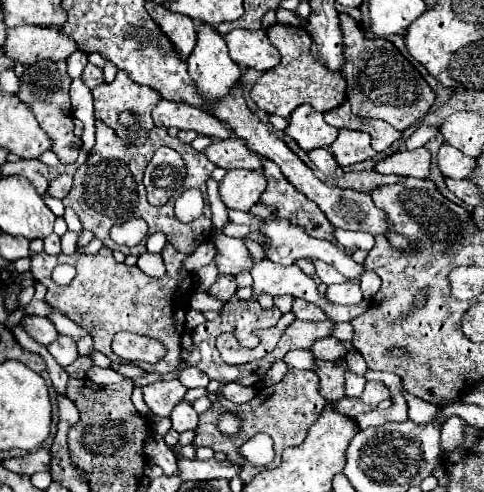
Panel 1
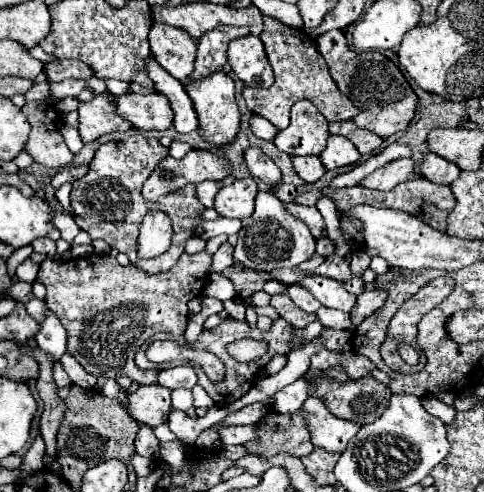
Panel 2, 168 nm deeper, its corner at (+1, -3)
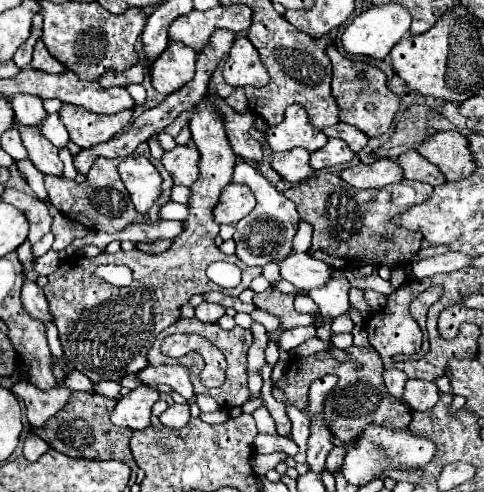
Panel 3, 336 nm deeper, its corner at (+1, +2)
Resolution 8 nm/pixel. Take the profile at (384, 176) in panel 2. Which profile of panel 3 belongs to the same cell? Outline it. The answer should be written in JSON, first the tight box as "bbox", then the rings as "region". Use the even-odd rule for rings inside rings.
{"bbox":[340,158,402,188],"region":[[[378,158],[372,164],[360,164],[354,168],[346,168],[340,172],[344,182],[356,188],[382,188],[388,184],[396,184],[402,180],[402,168],[396,160]]]}

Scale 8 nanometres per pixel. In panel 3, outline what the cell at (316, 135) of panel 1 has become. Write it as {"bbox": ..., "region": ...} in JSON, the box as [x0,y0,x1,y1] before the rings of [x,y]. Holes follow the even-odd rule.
{"bbox":[264,104,328,152],"region":[[[296,104],[286,108],[286,116],[278,126],[266,128],[264,138],[266,138],[272,152],[292,150],[296,146],[304,148],[308,152],[316,152],[318,148],[322,148],[328,142],[324,132],[314,130],[310,126],[306,110]]]}

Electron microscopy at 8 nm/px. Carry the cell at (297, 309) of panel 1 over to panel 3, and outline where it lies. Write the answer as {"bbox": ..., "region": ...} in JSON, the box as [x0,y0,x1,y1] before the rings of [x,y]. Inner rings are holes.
{"bbox":[254,288,312,330],"region":[[[268,288],[262,294],[256,294],[254,296],[254,304],[256,304],[256,308],[278,316],[282,330],[290,330],[290,328],[296,328],[296,326],[310,326],[312,324],[312,316],[310,314],[298,314],[294,310],[294,298],[290,294],[282,294],[282,292],[274,290],[274,288]]]}

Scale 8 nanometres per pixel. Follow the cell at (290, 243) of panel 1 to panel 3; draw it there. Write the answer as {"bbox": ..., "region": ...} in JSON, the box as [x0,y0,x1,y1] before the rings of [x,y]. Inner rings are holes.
{"bbox":[232,162,298,266],"region":[[[238,162],[234,168],[232,182],[236,184],[246,184],[256,196],[256,208],[242,218],[236,224],[234,232],[234,242],[236,242],[236,256],[248,264],[248,266],[264,266],[268,262],[280,262],[292,252],[292,238],[298,230],[298,212],[296,206],[284,198],[264,176],[260,170],[256,170],[250,162]]]}

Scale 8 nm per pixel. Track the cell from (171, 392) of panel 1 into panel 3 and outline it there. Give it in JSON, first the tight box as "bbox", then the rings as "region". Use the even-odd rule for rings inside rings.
{"bbox":[110,386,158,430],"region":[[[140,386],[122,396],[110,414],[110,420],[122,428],[144,430],[150,426],[150,410],[158,400],[158,392],[152,386]]]}

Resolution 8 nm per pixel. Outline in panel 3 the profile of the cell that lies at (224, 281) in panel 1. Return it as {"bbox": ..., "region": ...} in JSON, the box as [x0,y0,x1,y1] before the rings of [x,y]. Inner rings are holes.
{"bbox":[196,302,224,322],"region":[[[202,302],[196,308],[196,318],[202,322],[218,322],[224,316],[224,308],[218,304],[210,304],[210,302]]]}

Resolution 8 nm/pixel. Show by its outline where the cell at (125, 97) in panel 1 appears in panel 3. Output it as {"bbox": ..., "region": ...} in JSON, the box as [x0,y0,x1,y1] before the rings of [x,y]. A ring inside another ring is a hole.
{"bbox":[58,104,133,148],"region":[[[62,104],[58,110],[62,124],[70,132],[70,140],[80,148],[96,146],[121,134],[129,124],[132,113],[133,110],[130,109],[110,115],[94,114],[70,104]]]}

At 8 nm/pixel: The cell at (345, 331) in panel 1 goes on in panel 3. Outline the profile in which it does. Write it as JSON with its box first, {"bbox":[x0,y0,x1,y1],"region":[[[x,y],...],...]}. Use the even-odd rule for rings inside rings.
{"bbox":[250,309,280,332],"region":[[[255,309],[250,313],[250,316],[254,321],[262,324],[269,332],[280,330],[280,319],[268,312]]]}

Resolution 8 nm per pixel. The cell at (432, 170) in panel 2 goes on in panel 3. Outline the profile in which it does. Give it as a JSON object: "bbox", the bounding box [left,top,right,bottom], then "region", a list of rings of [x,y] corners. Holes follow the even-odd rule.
{"bbox":[396,150,446,186],"region":[[[408,150],[408,152],[400,154],[396,162],[402,166],[406,180],[426,182],[430,186],[438,186],[438,184],[446,182],[442,172],[434,164],[430,164],[426,158],[422,158],[416,150]]]}

